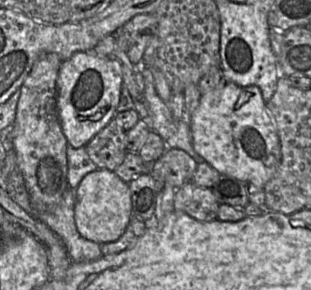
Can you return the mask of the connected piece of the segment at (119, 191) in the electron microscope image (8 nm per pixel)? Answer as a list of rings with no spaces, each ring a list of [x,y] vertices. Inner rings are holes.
[[[97,169],[89,173],[76,190],[74,216],[77,230],[83,238],[98,244],[117,241],[133,218],[129,185],[113,171]]]

